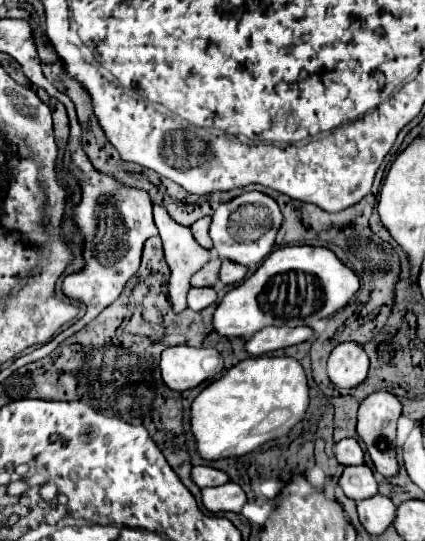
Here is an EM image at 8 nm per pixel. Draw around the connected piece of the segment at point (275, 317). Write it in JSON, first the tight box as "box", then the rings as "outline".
{"box":[213,244,357,356],"outline":[[[307,244],[285,246],[273,250],[253,276],[249,276],[223,296],[215,310],[213,326],[221,336],[249,338],[245,350],[251,356],[263,356],[267,352],[309,340],[313,336],[313,330],[309,326],[297,324],[311,324],[315,320],[331,316],[333,312],[341,310],[357,290],[357,274],[347,268],[329,248]]]}

